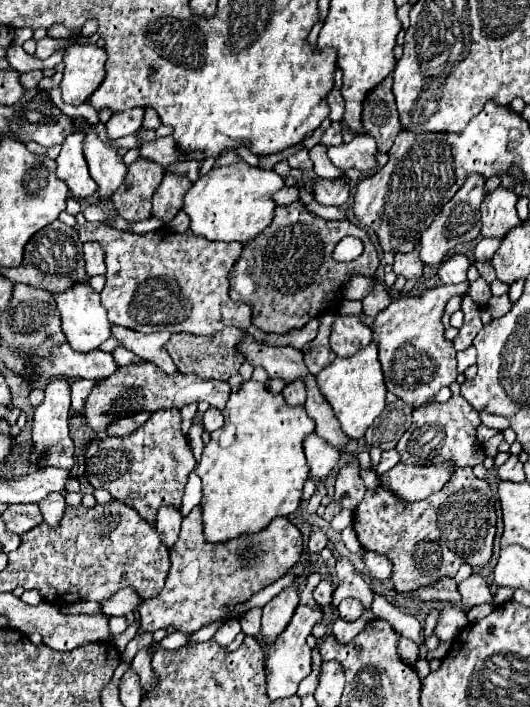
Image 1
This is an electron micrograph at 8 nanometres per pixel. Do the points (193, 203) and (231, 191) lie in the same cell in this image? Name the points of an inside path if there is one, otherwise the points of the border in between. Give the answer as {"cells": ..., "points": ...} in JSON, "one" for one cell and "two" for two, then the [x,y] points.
{"cells":"one","points":[[231,192]]}

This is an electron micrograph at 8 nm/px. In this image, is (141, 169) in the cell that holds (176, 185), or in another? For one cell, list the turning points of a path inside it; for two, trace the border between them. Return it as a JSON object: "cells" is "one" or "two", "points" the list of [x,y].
{"cells":"two","points":[[151,216],[152,198],[154,197],[154,192],[156,192],[158,186],[162,183],[165,173]]}

